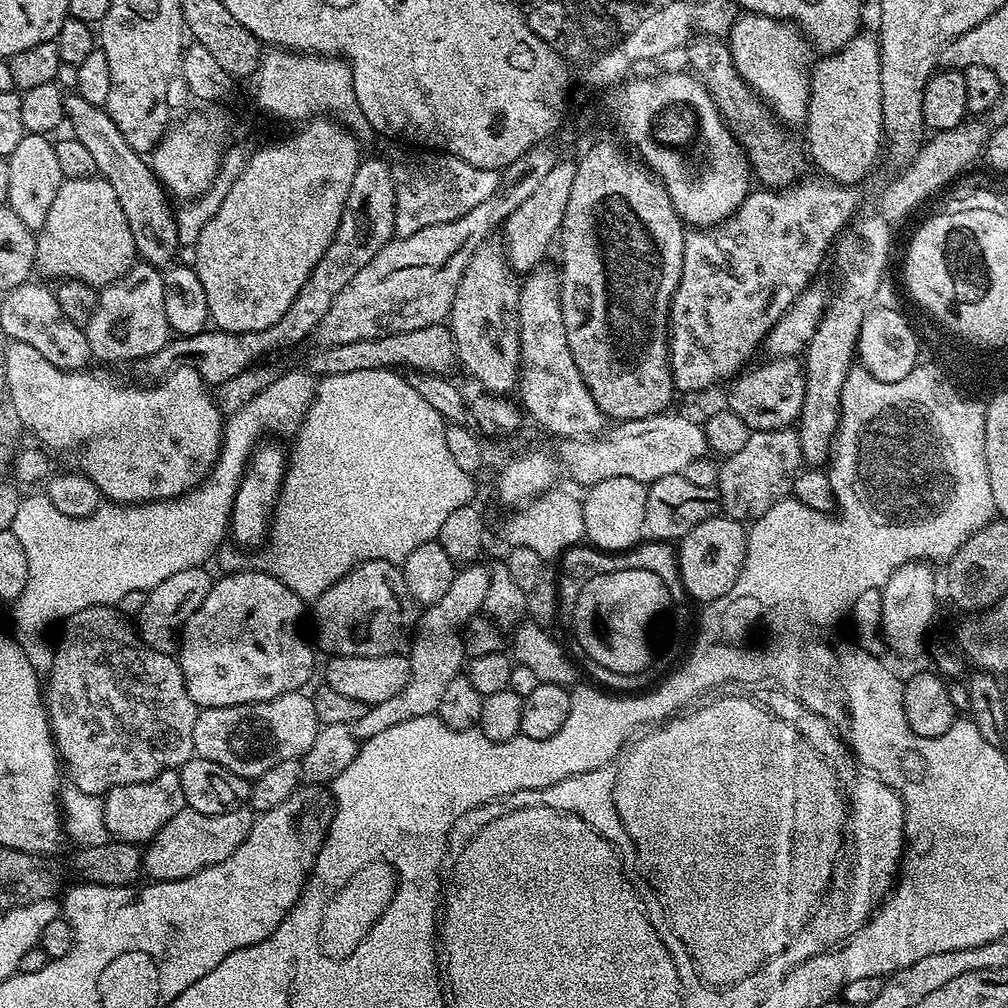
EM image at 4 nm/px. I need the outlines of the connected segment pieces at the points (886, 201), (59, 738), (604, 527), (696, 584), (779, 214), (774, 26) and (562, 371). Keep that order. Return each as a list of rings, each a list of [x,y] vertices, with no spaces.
[[[968,118],[944,131],[935,131],[921,145],[919,154],[913,157],[911,164],[905,167],[907,169],[883,192],[878,208],[882,217],[890,222],[904,219],[946,182],[952,182],[964,170],[964,166],[977,157],[979,159],[988,137],[987,129],[982,129],[979,122],[979,119]]]
[[[108,606],[99,608],[87,608],[78,614],[68,617],[63,625],[64,633],[60,636],[60,645],[55,645],[52,654],[52,669],[46,673],[46,709],[48,722],[52,730],[54,743],[59,757],[70,772],[71,783],[78,789],[91,796],[103,797],[114,786],[126,786],[134,782],[146,782],[153,780],[158,774],[162,774],[167,768],[179,769],[181,764],[191,760],[194,753],[194,722],[198,705],[192,701],[186,690],[184,675],[179,663],[169,653],[154,650],[146,641],[140,637],[139,631],[132,628],[127,619],[119,611]]]
[[[632,477],[608,478],[589,487],[586,494],[588,497],[583,497],[582,500],[585,518],[584,535],[595,547],[602,548],[605,552],[622,552],[625,548],[631,548],[633,544],[640,543],[645,535],[644,519],[648,494],[648,489],[643,483]]]
[[[717,514],[694,526],[678,544],[684,591],[693,601],[711,602],[722,598],[738,582],[748,553],[748,528],[741,521]]]
[[[812,180],[809,184],[805,182],[797,182],[791,188],[783,190],[756,190],[749,191],[747,198],[740,204],[739,210],[735,214],[728,217],[723,224],[719,225],[715,230],[712,228],[697,228],[684,233],[684,257],[682,258],[682,278],[678,282],[678,286],[674,290],[674,298],[672,299],[672,309],[668,311],[668,323],[670,325],[670,335],[668,337],[668,361],[672,367],[672,383],[675,391],[690,392],[697,394],[705,388],[711,388],[719,385],[720,380],[731,381],[733,377],[740,374],[749,367],[752,355],[756,351],[761,351],[762,345],[765,343],[767,336],[770,334],[772,327],[787,312],[787,308],[794,302],[796,298],[810,284],[817,279],[816,271],[820,268],[820,263],[824,260],[824,251],[833,247],[834,241],[845,231],[848,219],[852,216],[852,211],[856,208],[860,196],[855,187],[852,186],[830,186],[832,188],[823,188],[818,181]]]
[[[744,14],[733,24],[726,43],[740,79],[766,102],[777,117],[798,122],[805,119],[808,113],[810,44],[791,23],[777,20],[775,16]]]
[[[544,267],[533,268],[520,284],[520,301],[516,307],[520,319],[518,396],[524,399],[523,411],[559,438],[595,436],[605,431],[606,417],[594,402],[570,352],[566,322],[560,309],[559,275]]]

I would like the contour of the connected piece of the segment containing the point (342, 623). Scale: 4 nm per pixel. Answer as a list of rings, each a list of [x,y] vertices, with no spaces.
[[[368,560],[347,572],[315,601],[314,608],[316,636],[321,646],[332,656],[383,656],[391,653],[400,635],[418,620],[418,605],[406,590],[403,571],[385,560]]]

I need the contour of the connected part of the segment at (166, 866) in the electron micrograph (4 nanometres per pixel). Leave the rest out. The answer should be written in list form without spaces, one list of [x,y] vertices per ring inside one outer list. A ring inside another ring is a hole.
[[[248,806],[235,808],[226,814],[198,814],[191,810],[174,814],[174,818],[170,818],[170,822],[166,822],[166,826],[162,826],[162,830],[158,830],[158,834],[147,841],[142,852],[143,875],[145,877],[148,875],[147,879],[152,882],[181,880],[190,878],[218,862],[226,862],[226,858],[230,858],[230,854],[234,854],[234,850],[238,850],[238,846],[242,846],[242,842],[250,834],[253,819],[254,813]]]

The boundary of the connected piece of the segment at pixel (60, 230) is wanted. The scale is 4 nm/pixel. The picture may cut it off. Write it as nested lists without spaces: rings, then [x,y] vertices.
[[[99,175],[74,176],[65,179],[54,202],[46,222],[39,228],[36,236],[36,268],[48,276],[66,280],[81,280],[93,286],[107,286],[126,275],[133,264],[137,263],[138,253],[130,222],[122,210],[122,197],[113,181],[99,180]]]

